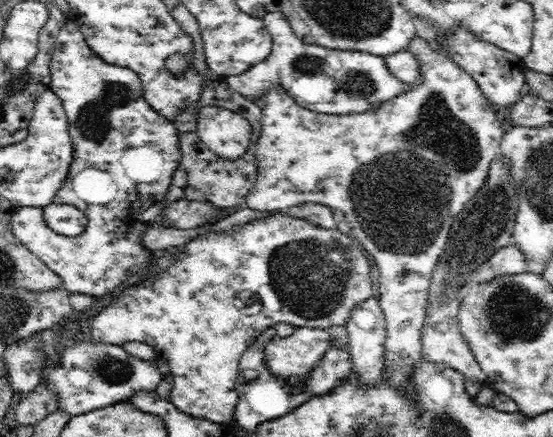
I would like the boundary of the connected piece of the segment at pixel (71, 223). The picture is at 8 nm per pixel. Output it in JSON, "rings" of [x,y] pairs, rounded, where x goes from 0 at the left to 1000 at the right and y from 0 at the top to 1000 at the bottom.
{"rings":[[[92,460],[71,476],[80,492],[85,522],[114,540],[143,540],[157,517],[157,497],[150,483],[127,467],[103,467]]]}

